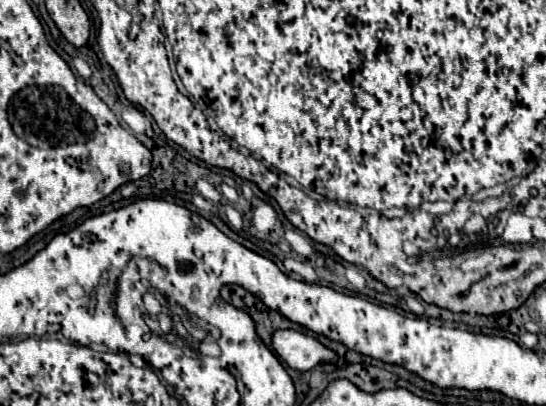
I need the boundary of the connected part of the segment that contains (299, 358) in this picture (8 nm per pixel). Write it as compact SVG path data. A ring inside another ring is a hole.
M277 330L271 340L273 350L283 358L283 362L295 370L311 370L319 362L335 362L337 354L317 342L313 336L295 330Z

